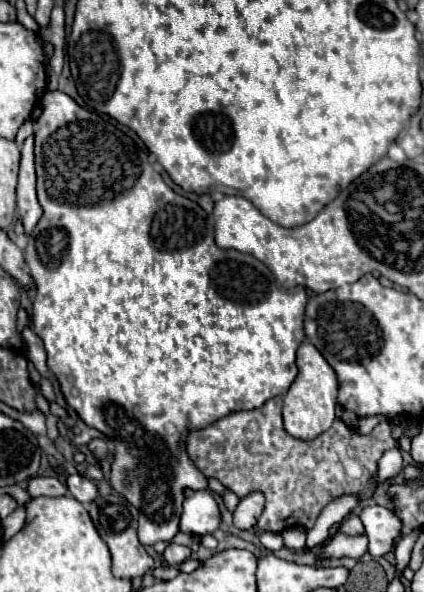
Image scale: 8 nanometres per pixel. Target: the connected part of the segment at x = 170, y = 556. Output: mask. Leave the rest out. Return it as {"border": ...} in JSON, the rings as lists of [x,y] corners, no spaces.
{"border":[[[170,542],[168,546],[166,546],[166,550],[162,552],[162,556],[164,556],[164,560],[168,562],[168,564],[172,564],[172,566],[178,566],[178,564],[182,564],[186,558],[190,558],[190,548],[188,546],[180,546],[180,544],[174,544],[174,542]]]}

